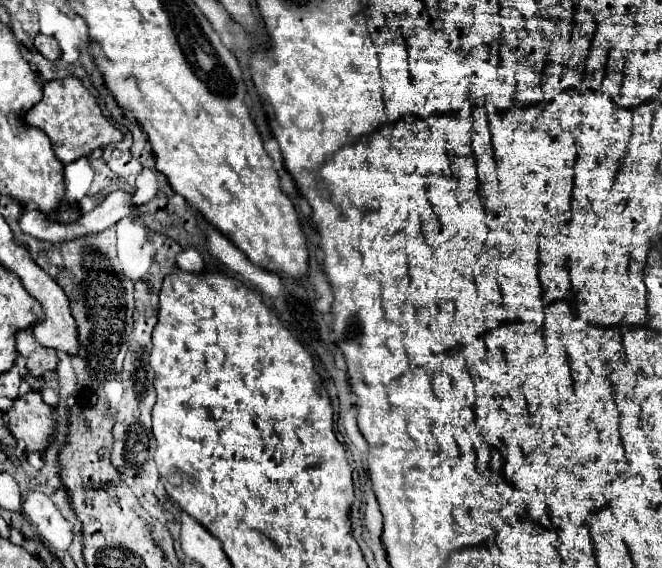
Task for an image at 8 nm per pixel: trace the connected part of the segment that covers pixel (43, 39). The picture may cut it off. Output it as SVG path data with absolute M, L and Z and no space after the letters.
M37 35L33 43L35 43L37 51L39 51L45 59L49 59L49 61L59 59L61 49L59 49L59 43L57 43L53 37L47 37L47 35Z

